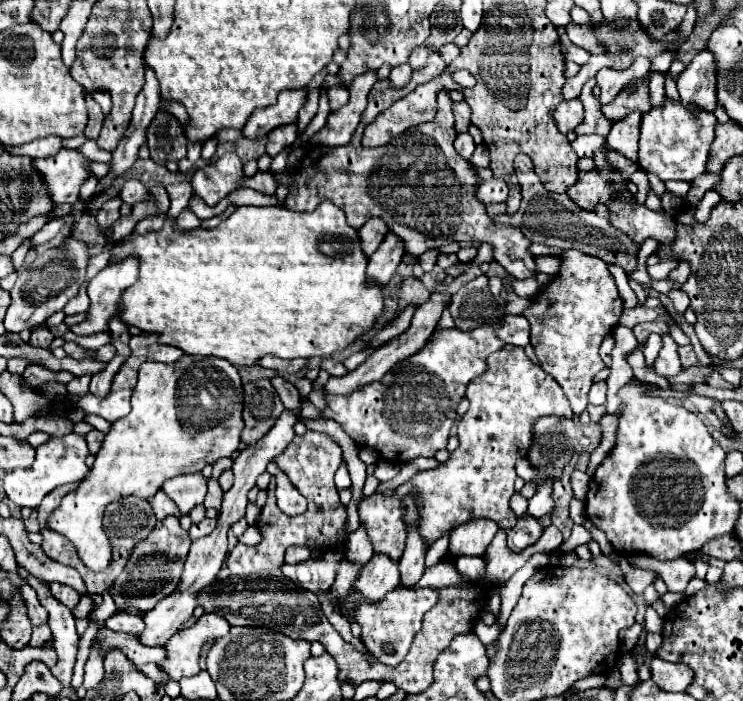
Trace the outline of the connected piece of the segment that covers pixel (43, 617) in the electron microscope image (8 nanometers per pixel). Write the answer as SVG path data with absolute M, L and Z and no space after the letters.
M26 582L20 587L20 595L24 597L26 601L26 607L28 607L28 617L32 621L32 625L42 625L48 621L48 613L46 609L38 603L38 597L36 597L36 591L30 589L30 585Z

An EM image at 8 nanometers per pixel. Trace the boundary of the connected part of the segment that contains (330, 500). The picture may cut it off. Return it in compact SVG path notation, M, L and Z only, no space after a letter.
M306 431L304 437L294 437L292 443L284 449L284 453L274 457L274 463L280 471L284 471L290 479L290 483L302 491L302 495L308 499L308 509L304 515L288 517L284 515L274 497L276 483L270 483L268 487L268 501L260 513L258 529L262 533L262 543L256 547L236 545L232 553L228 555L228 569L232 575L244 575L244 573L258 573L258 571L272 571L280 569L284 549L290 545L304 545L306 539L316 539L316 545L332 545L340 547L344 543L344 523L346 523L346 507L338 499L338 489L334 485L334 473L338 469L338 457L342 457L340 445L326 437L326 433Z

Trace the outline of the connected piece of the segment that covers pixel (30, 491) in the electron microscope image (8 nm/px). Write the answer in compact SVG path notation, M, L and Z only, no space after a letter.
M74 433L62 435L62 437L50 437L44 445L40 445L36 449L36 459L34 459L32 467L14 469L14 471L6 473L6 477L4 477L4 493L14 505L36 509L40 505L40 501L54 487L82 481L82 477L88 473L88 467L84 463L86 457L88 457L88 447L86 447L84 437L74 435Z

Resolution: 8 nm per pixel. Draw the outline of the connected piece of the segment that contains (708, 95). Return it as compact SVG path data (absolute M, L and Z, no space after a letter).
M710 51L698 53L682 71L678 91L682 105L692 109L692 113L698 113L700 109L712 113L716 109L716 67Z

